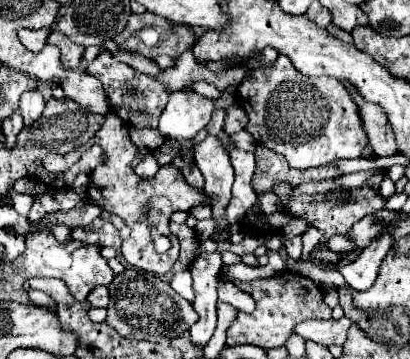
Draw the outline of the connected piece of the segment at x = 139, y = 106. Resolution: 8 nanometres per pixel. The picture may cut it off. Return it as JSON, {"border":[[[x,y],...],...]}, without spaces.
{"border":[[[104,51],[100,57],[88,63],[88,73],[100,79],[104,93],[108,97],[108,103],[110,103],[110,111],[116,113],[128,127],[136,127],[136,129],[142,129],[142,127],[156,129],[160,113],[166,107],[168,95],[176,89],[184,89],[186,83],[192,79],[192,73],[180,67],[164,69],[158,77],[144,75],[144,73],[134,71],[130,65],[116,61],[108,51]]]}

